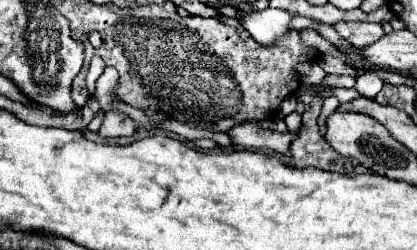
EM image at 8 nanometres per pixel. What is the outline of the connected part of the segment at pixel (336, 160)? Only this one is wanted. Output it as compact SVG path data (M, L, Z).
M303 85L301 87L301 95L297 97L303 105L305 105L305 113L303 113L303 127L301 131L297 133L297 137L293 139L291 143L291 157L293 157L293 163L295 167L317 167L317 169L323 169L323 171L335 171L335 173L343 173L343 175L349 175L349 177L355 177L359 173L367 173L371 175L373 171L369 167L363 167L357 159L351 159L351 157L343 157L339 155L319 133L319 125L317 125L317 117L321 113L321 105L323 105L323 95L317 95L317 87L313 85Z

